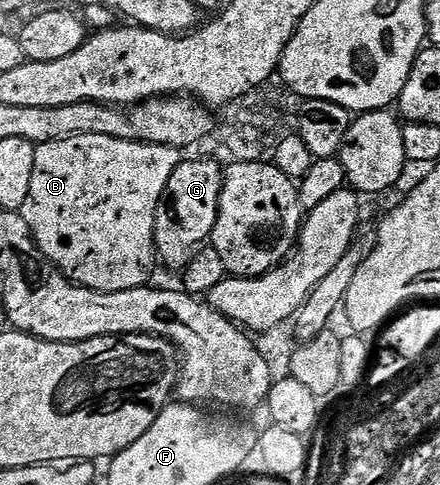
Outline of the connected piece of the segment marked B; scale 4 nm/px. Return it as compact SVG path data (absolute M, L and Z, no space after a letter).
M81 135L68 137L64 141L48 141L36 146L36 165L32 165L32 185L28 185L28 201L24 201L21 213L28 221L28 229L34 238L34 244L42 251L47 263L54 264L66 278L82 287L93 291L116 293L124 289L136 289L147 286L151 282L150 270L156 267L154 249L154 226L156 225L156 209L162 200L164 189L168 185L168 177L176 173L176 169L184 162L184 155L179 148L155 143L133 143L127 139L116 137L100 137L99 135Z

